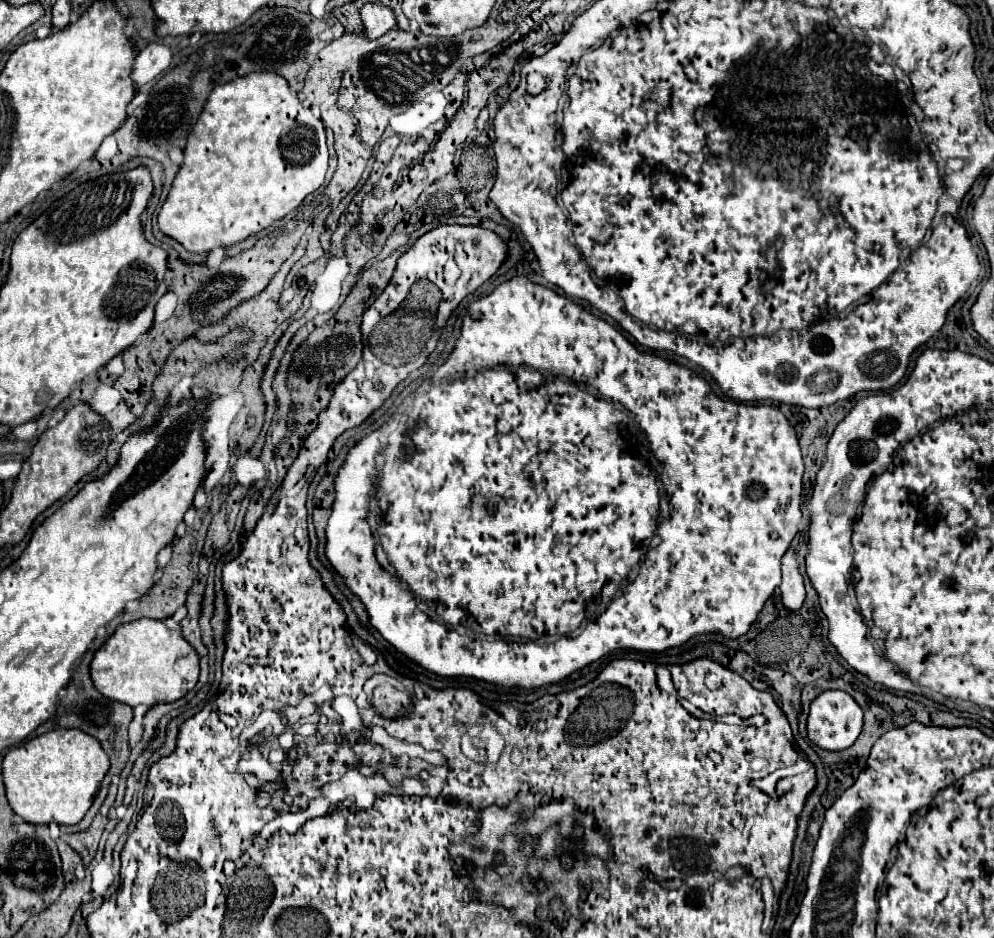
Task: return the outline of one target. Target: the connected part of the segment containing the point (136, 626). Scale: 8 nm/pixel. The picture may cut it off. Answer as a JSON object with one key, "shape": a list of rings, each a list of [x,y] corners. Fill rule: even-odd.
{"shape":[[[150,618],[120,624],[106,644],[96,650],[90,662],[90,678],[94,688],[102,696],[128,706],[174,702],[196,686],[198,672],[198,654],[182,638],[182,634],[178,630],[166,628],[162,620]]]}

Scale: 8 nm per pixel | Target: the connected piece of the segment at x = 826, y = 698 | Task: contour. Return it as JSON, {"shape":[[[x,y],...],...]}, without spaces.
{"shape":[[[826,690],[814,698],[808,714],[808,738],[824,750],[846,750],[854,744],[862,730],[862,708],[854,698],[842,690]]]}

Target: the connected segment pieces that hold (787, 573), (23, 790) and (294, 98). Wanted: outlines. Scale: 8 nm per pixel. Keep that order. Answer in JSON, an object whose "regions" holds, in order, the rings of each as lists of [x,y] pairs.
{"regions":[[[[788,550],[782,558],[780,592],[782,592],[782,604],[788,610],[800,610],[804,602],[804,582],[802,582],[802,574],[798,572],[798,562],[792,550]]],[[[58,728],[10,748],[2,760],[6,798],[14,814],[30,824],[78,824],[110,768],[108,756],[90,734]]],[[[254,72],[236,78],[210,92],[198,122],[190,130],[184,162],[158,214],[158,228],[192,254],[238,244],[296,210],[308,194],[322,186],[326,168],[328,150],[324,124],[310,108],[300,104],[298,94],[288,88],[288,82],[272,72]]]]}

